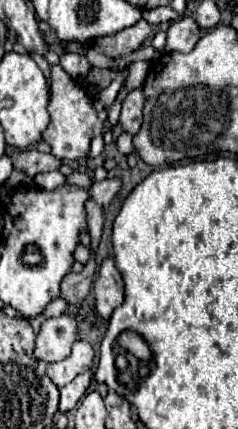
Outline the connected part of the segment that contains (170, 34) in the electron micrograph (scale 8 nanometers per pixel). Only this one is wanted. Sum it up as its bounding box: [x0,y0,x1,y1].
[167,16,201,52]

